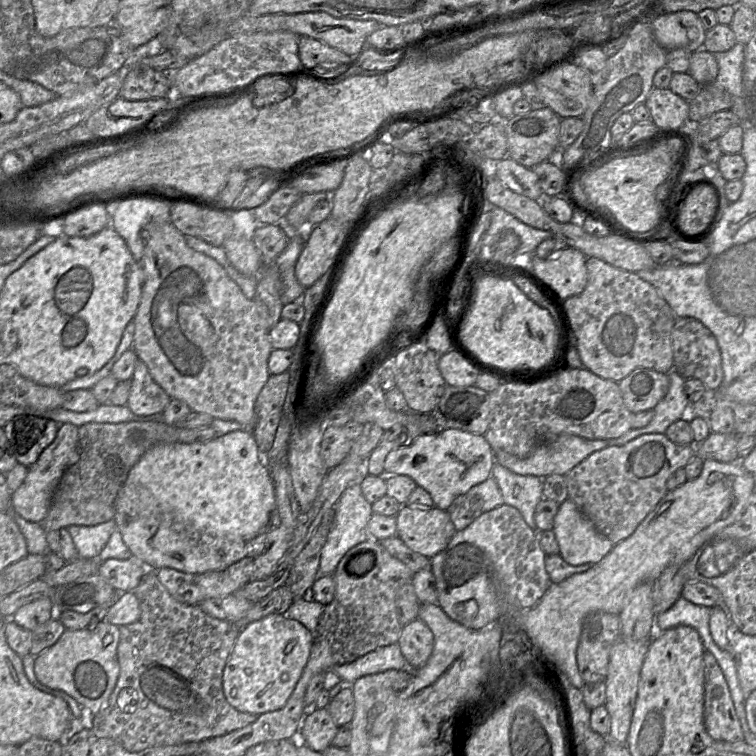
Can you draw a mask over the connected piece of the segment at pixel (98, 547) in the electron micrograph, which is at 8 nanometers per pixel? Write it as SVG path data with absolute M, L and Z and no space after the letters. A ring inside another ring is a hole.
M114 520L95 526L69 526L66 528L80 559L97 560L111 534L117 530Z

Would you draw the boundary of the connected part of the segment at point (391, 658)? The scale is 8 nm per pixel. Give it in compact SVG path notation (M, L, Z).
M398 643L379 647L351 663L334 666L329 671L336 673L341 683L353 685L361 677L387 670L400 670L411 675L417 672L417 668L403 656Z

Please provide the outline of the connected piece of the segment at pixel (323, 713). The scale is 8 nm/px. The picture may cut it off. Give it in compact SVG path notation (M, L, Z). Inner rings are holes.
M327 709L308 710L298 732L298 741L322 753L331 745L338 730Z

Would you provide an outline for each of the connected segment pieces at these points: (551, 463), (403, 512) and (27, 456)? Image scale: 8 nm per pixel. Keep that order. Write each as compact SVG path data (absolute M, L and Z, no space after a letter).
M559 435L539 443L526 458L518 458L505 451L495 451L494 461L520 475L545 478L552 474L566 475L593 452L608 447L608 439L586 439L575 435Z
M402 505L396 515L397 535L413 551L433 558L456 532L448 510Z
M26 409L26 411L14 416L3 426L18 464L24 465L27 468L32 466L42 451L52 443L59 429L58 422L42 416L42 413L45 411Z

